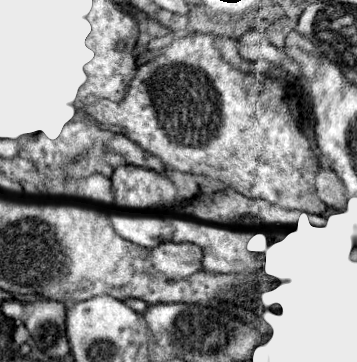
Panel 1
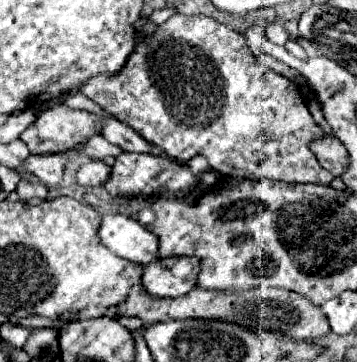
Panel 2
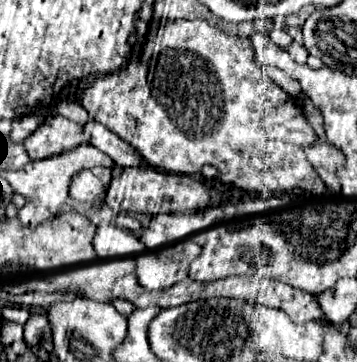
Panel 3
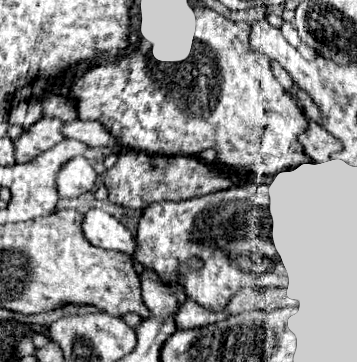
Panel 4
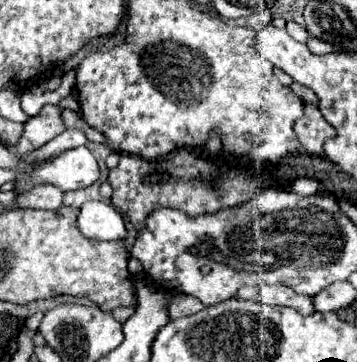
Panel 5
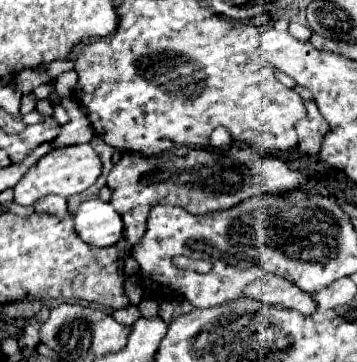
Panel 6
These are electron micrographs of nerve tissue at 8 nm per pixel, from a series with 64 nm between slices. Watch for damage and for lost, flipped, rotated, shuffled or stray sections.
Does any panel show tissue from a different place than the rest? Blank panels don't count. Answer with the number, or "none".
none

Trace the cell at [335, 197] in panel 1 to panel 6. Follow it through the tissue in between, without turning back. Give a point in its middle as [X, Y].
[311, 131]

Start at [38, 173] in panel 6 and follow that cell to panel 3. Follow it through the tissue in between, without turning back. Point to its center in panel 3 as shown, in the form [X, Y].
[86, 187]

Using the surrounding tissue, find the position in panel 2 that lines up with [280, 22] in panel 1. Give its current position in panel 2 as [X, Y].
[280, 24]

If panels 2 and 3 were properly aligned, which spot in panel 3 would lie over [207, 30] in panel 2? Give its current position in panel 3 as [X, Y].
[208, 36]

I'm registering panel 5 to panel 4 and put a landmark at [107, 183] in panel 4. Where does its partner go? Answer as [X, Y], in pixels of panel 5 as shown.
[109, 182]

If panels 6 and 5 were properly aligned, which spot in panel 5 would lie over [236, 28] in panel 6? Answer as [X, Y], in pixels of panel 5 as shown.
[238, 26]

